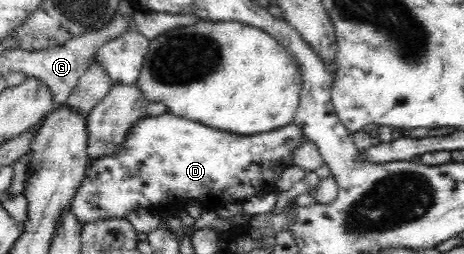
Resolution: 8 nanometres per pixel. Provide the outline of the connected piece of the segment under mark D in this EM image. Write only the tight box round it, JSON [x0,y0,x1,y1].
[70,111,303,227]

